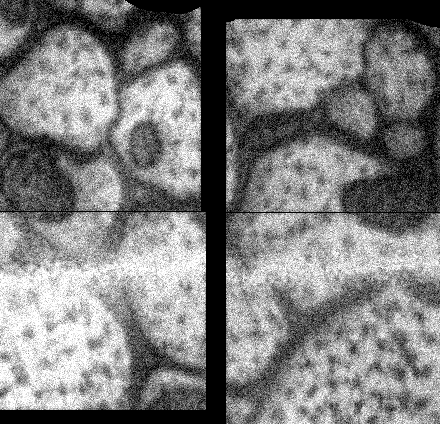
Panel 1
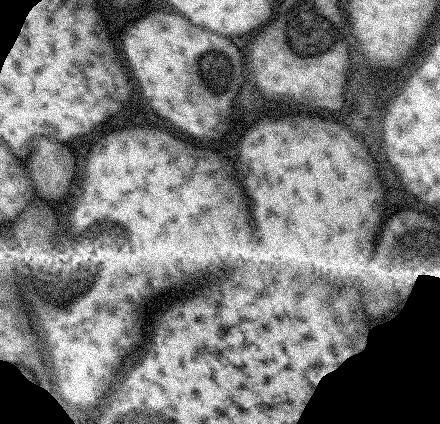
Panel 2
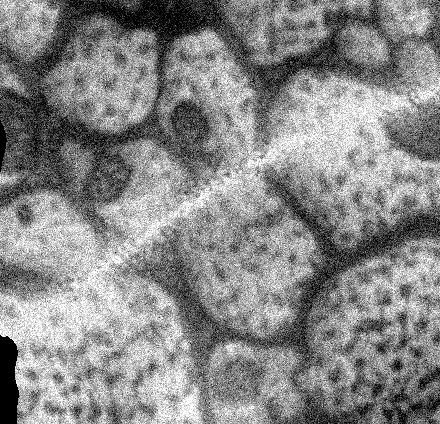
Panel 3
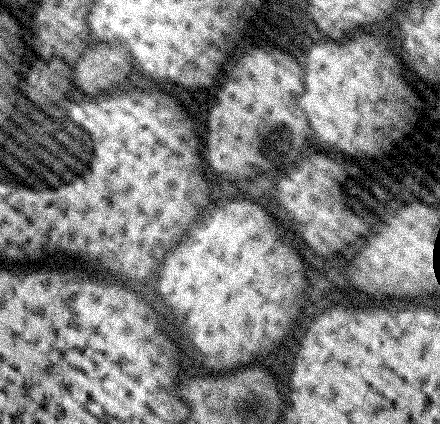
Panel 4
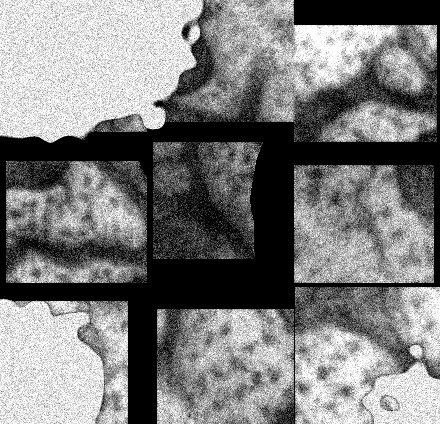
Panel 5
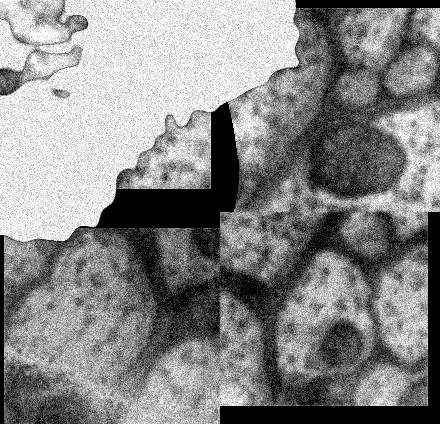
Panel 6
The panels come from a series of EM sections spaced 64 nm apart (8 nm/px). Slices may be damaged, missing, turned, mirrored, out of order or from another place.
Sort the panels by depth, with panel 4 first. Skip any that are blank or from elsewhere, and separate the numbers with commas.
4, 3, 2, 6, 5, 1

